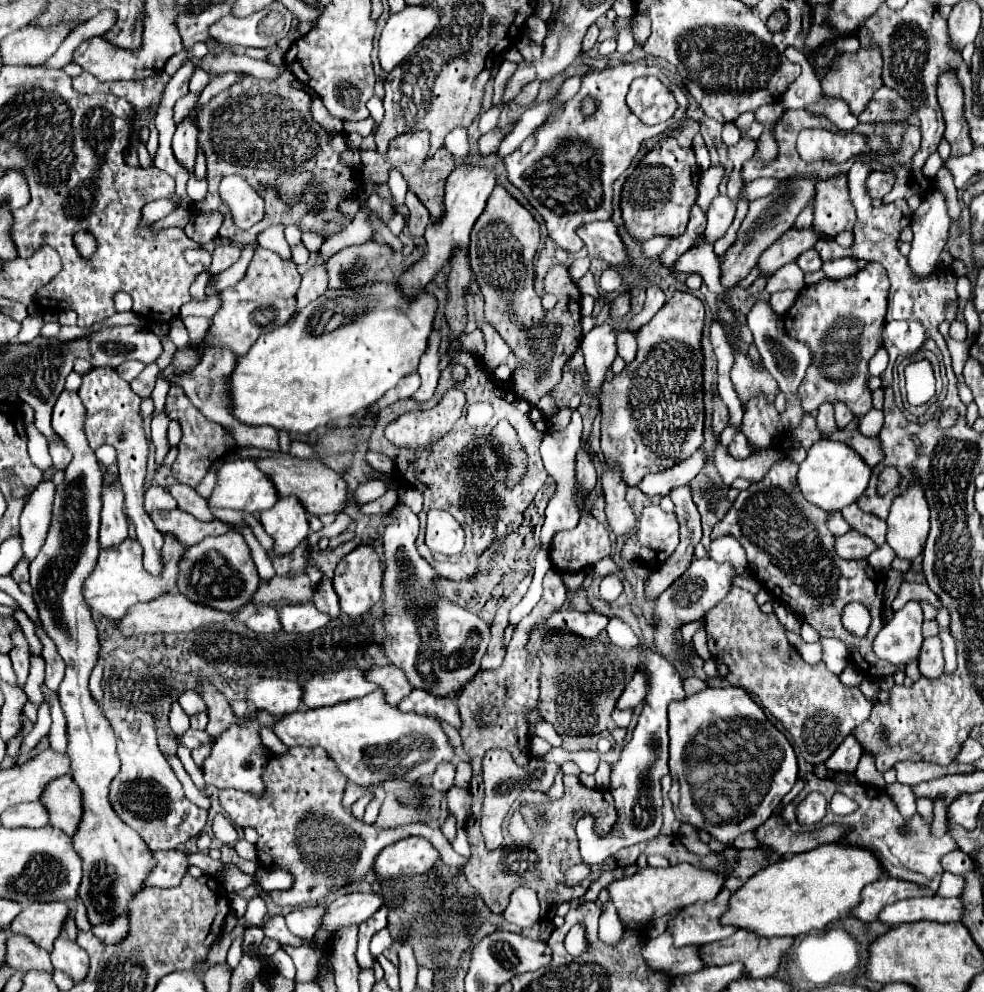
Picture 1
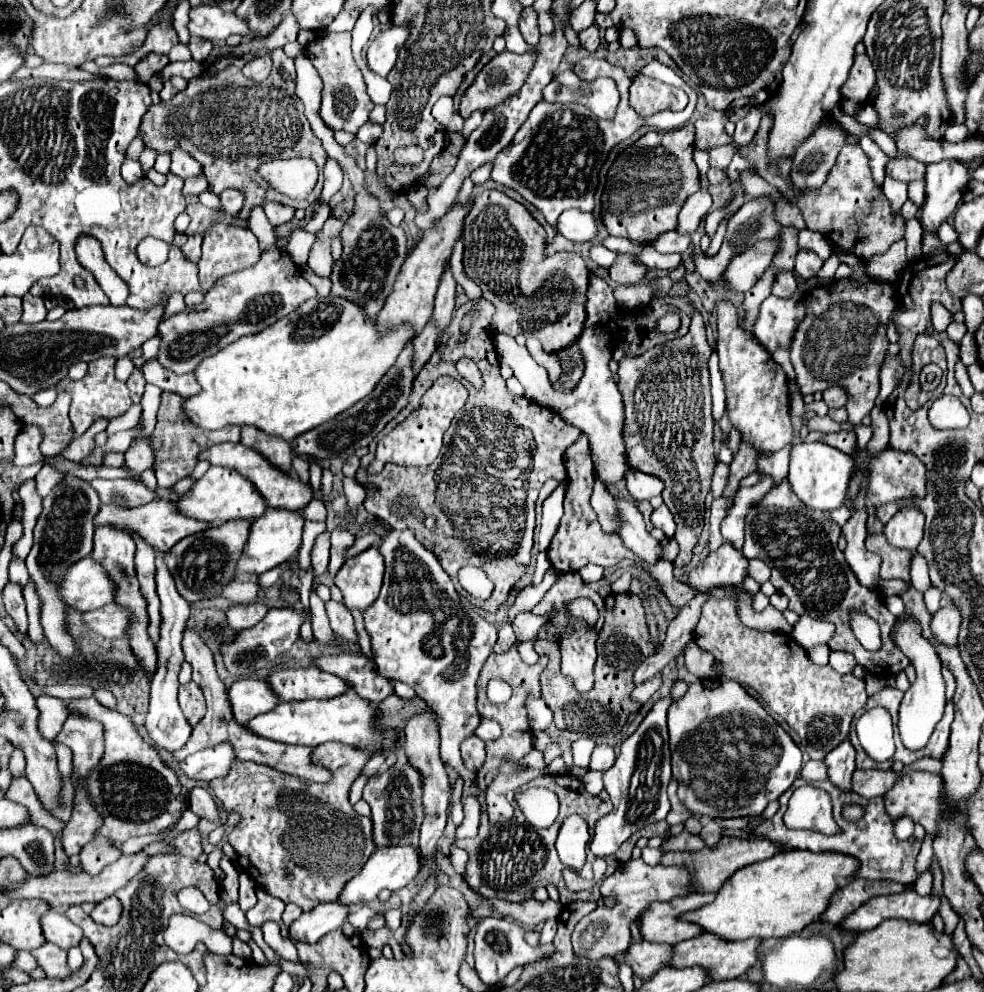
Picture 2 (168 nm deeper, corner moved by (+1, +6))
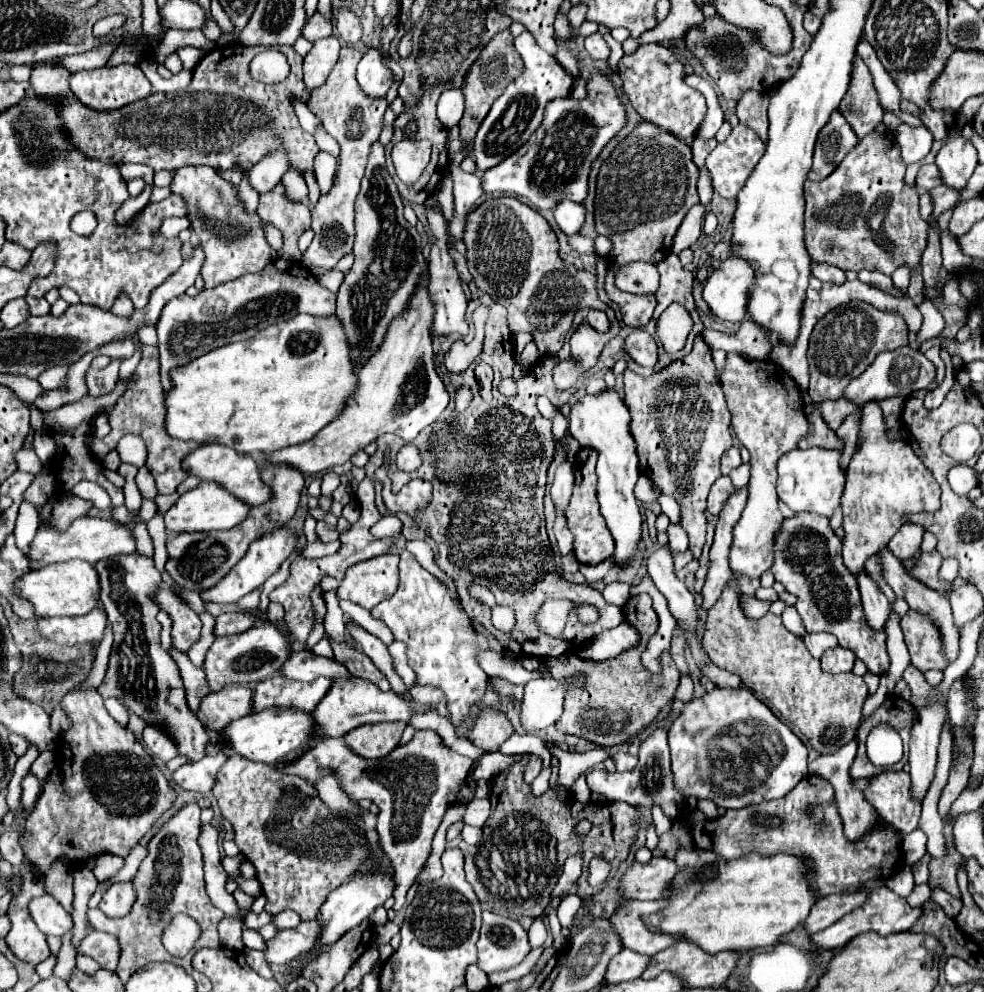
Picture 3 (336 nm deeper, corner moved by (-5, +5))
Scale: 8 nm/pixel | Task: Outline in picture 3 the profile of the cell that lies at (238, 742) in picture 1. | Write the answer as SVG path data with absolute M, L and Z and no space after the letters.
M223 752L207 754L199 762L191 762L191 764L181 766L179 770L175 770L173 780L185 790L207 794L213 788L223 762L227 762L227 756Z

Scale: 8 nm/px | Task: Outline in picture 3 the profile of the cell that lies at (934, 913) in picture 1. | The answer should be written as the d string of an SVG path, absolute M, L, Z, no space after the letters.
M887 886L883 888L875 888L873 894L871 894L871 900L867 900L863 906L859 906L859 910L853 910L851 914L847 914L845 918L841 918L839 922L831 924L829 928L817 932L811 936L813 944L817 948L831 948L831 950L839 950L843 948L851 938L863 934L863 932L877 932L881 936L887 936L887 934L895 934L895 932L905 932L909 930L917 918L919 918L919 910L921 908L911 908L907 904L905 898L901 898L899 894L895 894L893 890L889 890Z

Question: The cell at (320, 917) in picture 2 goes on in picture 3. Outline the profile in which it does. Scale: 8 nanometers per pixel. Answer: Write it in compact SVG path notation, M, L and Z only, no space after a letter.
M319 920L301 922L295 928L279 930L279 934L267 942L265 958L269 964L285 966L293 958L311 950L311 946L315 946L315 938L319 938Z

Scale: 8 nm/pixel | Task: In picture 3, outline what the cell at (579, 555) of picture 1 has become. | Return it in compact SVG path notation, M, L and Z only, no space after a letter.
M581 448L575 456L575 486L573 486L573 496L571 502L565 510L567 516L567 524L569 530L575 536L573 542L573 554L577 558L579 564L589 564L595 566L607 558L611 558L611 554L615 552L615 542L607 530L605 518L599 512L599 502L597 502L597 492L595 492L595 484L597 484L597 474L595 474L595 462L597 462L597 454L591 448Z

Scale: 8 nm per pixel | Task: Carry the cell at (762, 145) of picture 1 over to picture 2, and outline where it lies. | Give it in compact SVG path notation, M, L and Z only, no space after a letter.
M765 113L761 127L755 135L755 141L749 147L739 149L739 153L747 157L749 161L757 163L759 175L767 183L775 185L783 197L787 197L793 205L799 207L801 217L805 219L805 225L809 231L817 231L825 235L833 247L847 249L845 253L851 253L863 261L869 261L873 255L887 253L895 241L903 239L905 221L901 213L893 213L891 203L883 193L883 187L873 181L871 171L869 171L869 157L859 147L859 143L845 145L841 149L837 163L833 165L827 181L819 189L803 189L799 193L799 189L795 189L788 178L792 160L781 159L779 163L770 164L765 159L765 141L767 141L769 127L771 127L771 117Z

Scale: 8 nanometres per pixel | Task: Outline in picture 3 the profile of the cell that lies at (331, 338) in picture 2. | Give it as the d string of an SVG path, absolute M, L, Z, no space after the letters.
M297 314L287 322L259 330L259 334L247 342L227 344L219 350L211 350L211 354L203 354L203 358L195 358L187 366L171 370L171 380L173 388L165 394L165 428L169 436L191 442L225 444L245 454L269 454L313 438L341 414L357 390L357 364L351 358L351 342L347 342L337 314L327 318Z

